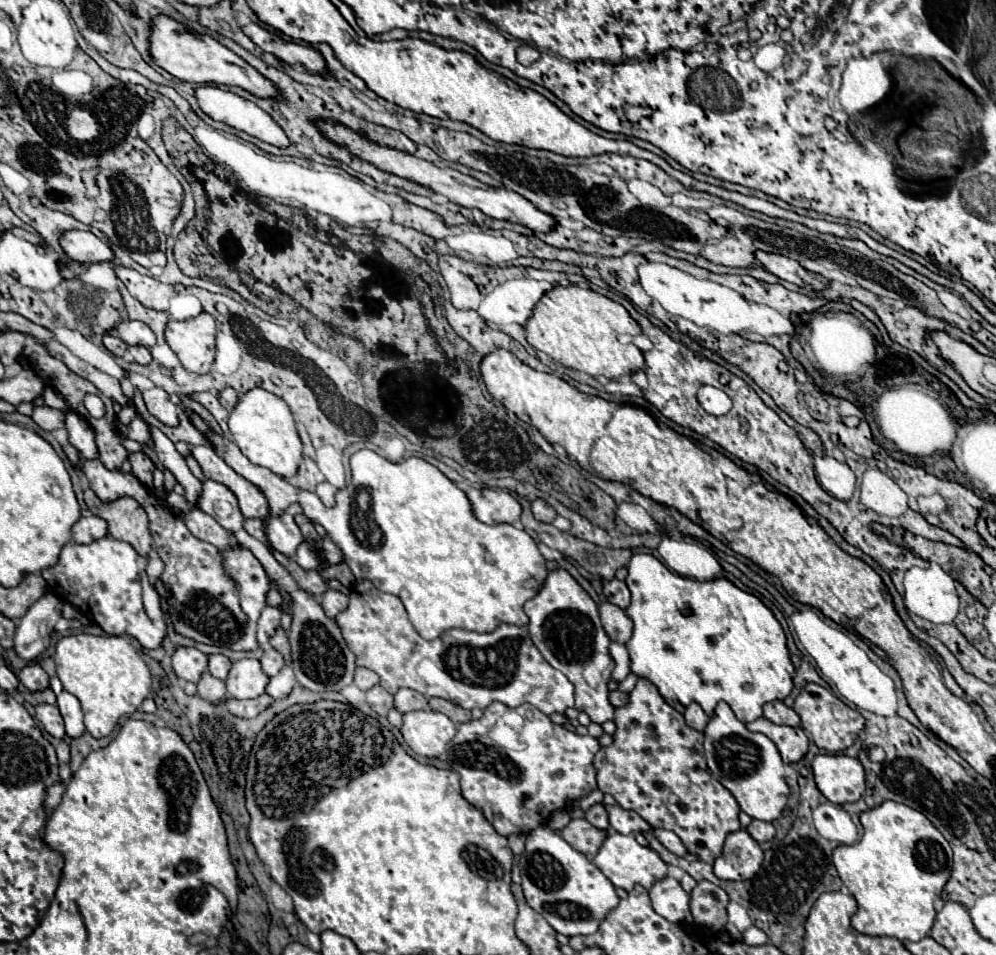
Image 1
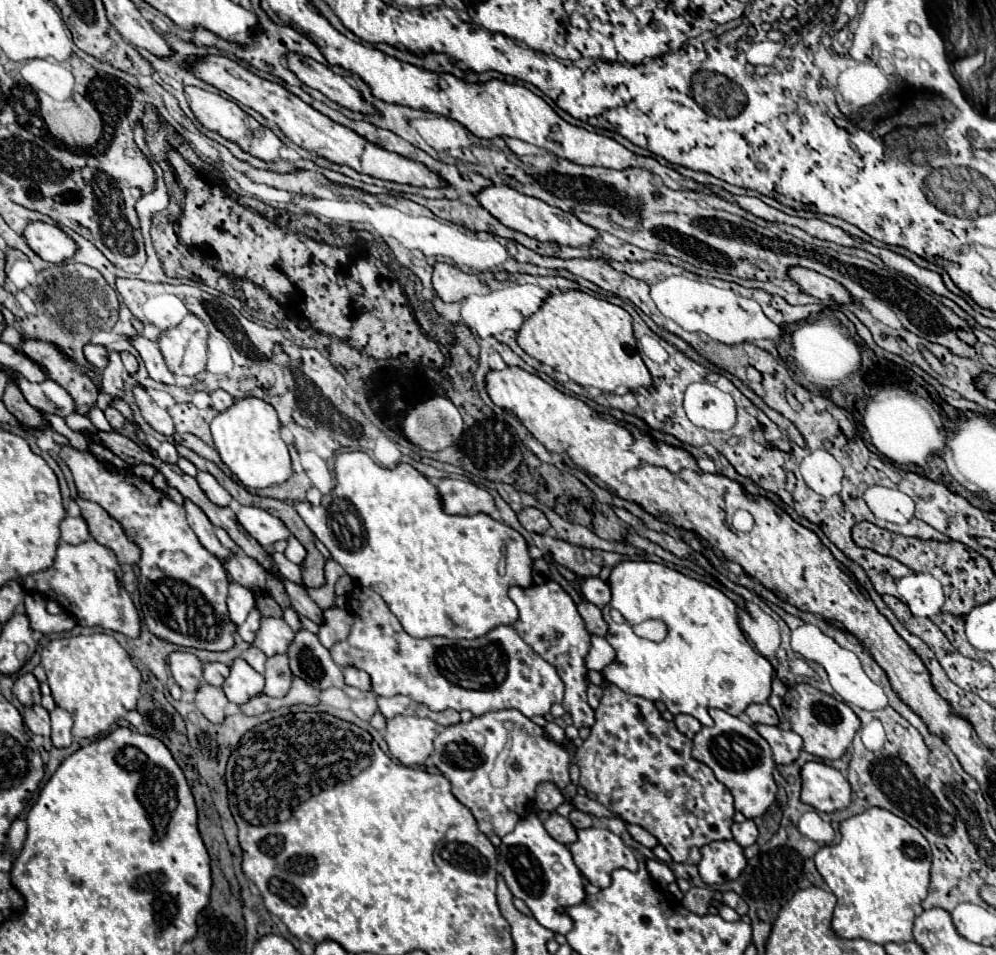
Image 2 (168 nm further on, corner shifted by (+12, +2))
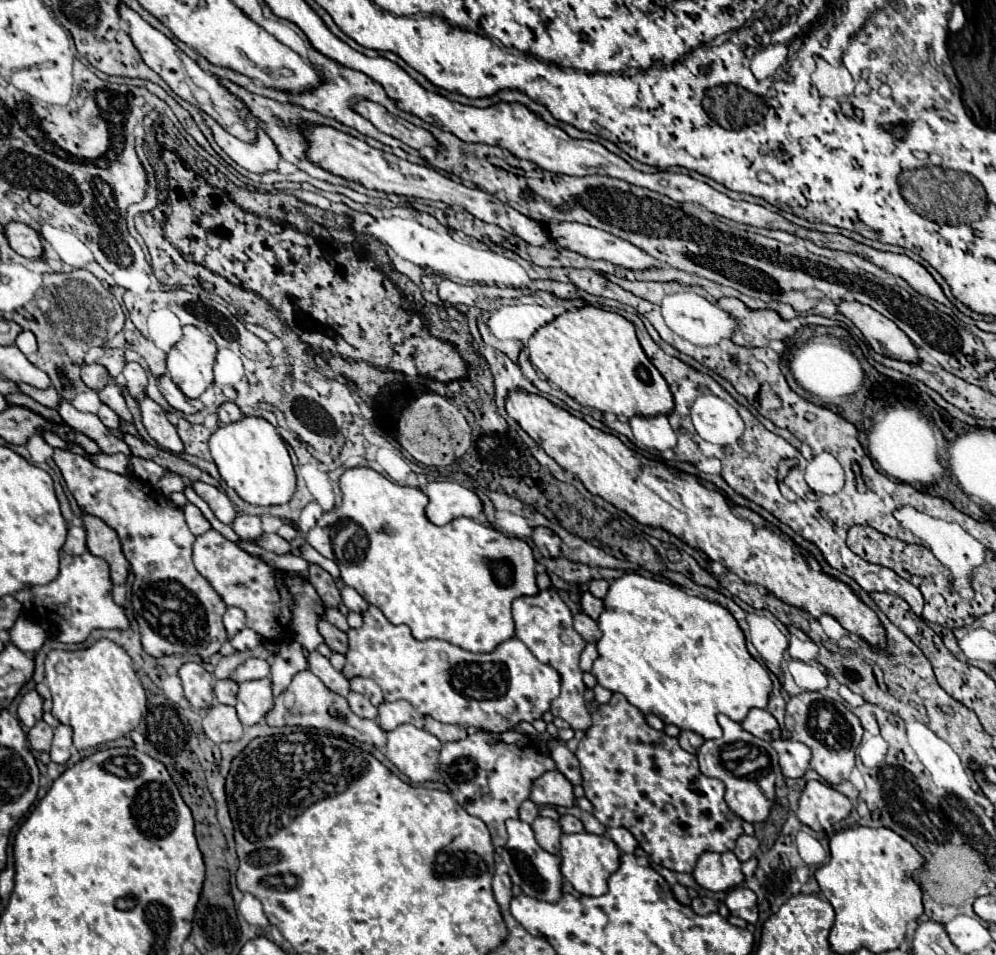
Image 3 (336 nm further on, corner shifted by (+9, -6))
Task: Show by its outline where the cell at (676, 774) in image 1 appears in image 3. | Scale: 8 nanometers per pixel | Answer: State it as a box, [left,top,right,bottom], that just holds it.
[576,693,742,873]

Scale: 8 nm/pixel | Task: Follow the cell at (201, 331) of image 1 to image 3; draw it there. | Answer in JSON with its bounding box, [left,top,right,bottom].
[166,325,216,397]

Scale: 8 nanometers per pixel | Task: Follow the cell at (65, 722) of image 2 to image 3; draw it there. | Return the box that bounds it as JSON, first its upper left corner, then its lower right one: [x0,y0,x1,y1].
[50,725,72,763]

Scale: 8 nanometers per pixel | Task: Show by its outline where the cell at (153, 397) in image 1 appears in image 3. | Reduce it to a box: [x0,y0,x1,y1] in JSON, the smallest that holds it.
[140,397,184,453]

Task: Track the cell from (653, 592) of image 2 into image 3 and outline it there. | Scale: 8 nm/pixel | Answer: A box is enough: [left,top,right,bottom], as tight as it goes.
[592,573,772,740]

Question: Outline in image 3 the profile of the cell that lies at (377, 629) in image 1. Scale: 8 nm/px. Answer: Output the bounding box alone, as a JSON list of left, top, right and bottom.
[342,605,560,731]

